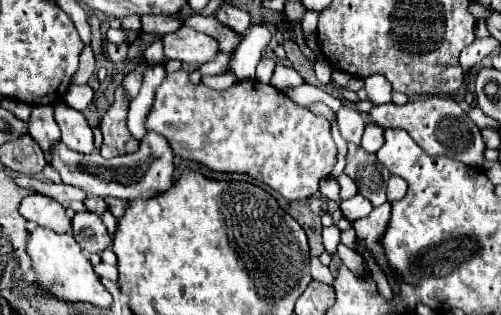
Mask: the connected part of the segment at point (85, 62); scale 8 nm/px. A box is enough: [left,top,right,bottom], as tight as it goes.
[72,46,94,84]

